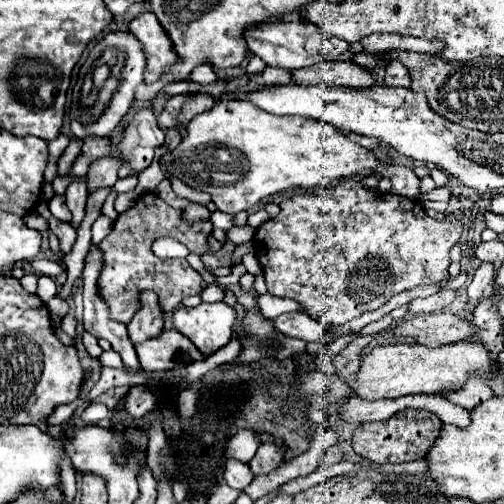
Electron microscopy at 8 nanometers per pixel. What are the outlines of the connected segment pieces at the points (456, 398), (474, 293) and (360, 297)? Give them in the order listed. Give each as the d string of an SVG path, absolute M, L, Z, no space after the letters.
M470 376L468 382L466 382L466 386L462 390L458 390L458 392L446 392L444 398L450 400L452 404L458 404L458 406L470 410L470 408L478 406L480 402L488 400L492 394L494 392L490 390L490 386L488 386L488 382L484 378Z
M482 262L468 286L468 296L470 296L470 302L468 302L468 310L464 312L464 318L472 318L472 310L476 308L478 300L484 298L486 290L494 284L496 280L496 270L490 262Z
M344 178L336 186L324 186L316 192L286 198L282 212L264 222L256 234L256 256L266 274L268 292L282 298L296 298L304 310L322 324L346 324L364 312L386 304L392 294L412 290L414 286L430 286L448 278L450 248L458 242L462 224L454 216L438 222L422 210L422 204L392 192L380 194L364 188L356 178Z

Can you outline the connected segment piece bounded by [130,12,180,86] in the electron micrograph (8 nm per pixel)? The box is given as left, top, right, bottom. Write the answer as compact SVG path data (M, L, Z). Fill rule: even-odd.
M144 12L142 16L134 18L130 22L130 32L136 34L136 38L140 38L140 42L144 42L146 46L148 70L144 72L144 82L148 86L158 82L166 68L180 62L172 38L168 38L168 32L162 28L162 24L156 20L152 12Z

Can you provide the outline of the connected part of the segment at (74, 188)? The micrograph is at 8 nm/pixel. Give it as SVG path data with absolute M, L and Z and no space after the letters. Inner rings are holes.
M74 180L66 190L66 198L68 198L68 208L72 212L72 228L78 228L82 218L86 216L86 200L88 200L86 182Z

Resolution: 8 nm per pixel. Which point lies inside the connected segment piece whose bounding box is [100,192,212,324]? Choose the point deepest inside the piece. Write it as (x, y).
(130, 267)

